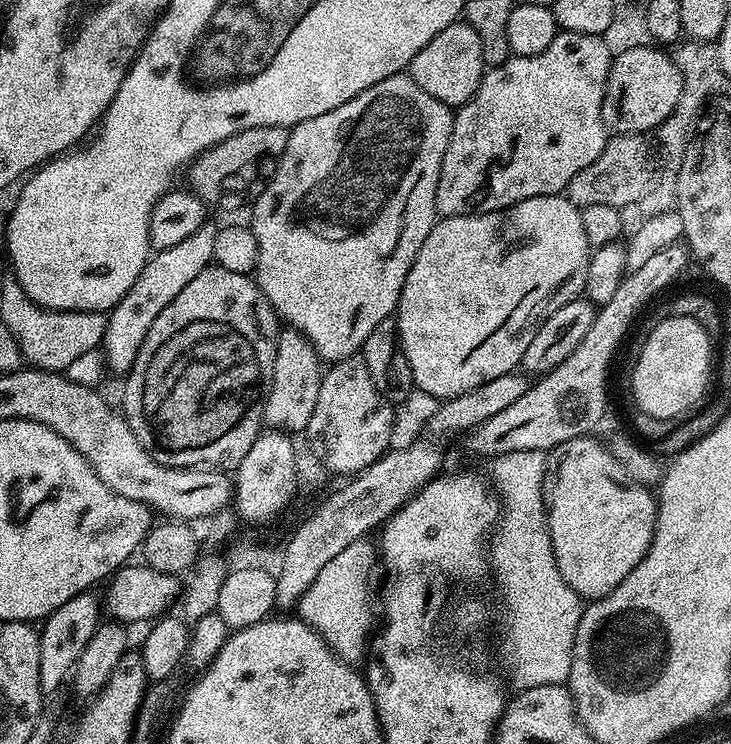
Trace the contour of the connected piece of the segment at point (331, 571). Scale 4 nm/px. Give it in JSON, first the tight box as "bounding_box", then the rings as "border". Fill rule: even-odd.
{"bounding_box":[298,539,378,661],"border":[[[371,539],[350,542],[342,554],[336,555],[310,582],[310,590],[298,601],[299,619],[304,620],[342,660],[363,661],[374,632],[372,624],[372,571],[378,568],[378,548]]]}

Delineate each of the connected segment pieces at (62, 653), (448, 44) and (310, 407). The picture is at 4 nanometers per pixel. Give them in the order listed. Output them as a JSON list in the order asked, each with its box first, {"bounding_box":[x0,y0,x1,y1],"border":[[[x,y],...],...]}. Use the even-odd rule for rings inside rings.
[{"bounding_box":[38,591,102,694],"border":[[[95,591],[80,592],[74,598],[70,598],[70,602],[66,602],[62,606],[58,606],[58,610],[54,610],[43,621],[40,633],[40,649],[38,650],[38,682],[40,690],[45,694],[56,694],[60,688],[60,683],[69,679],[70,673],[75,668],[78,658],[82,654],[82,650],[86,650],[86,642],[90,642],[90,638],[96,633],[96,628],[102,623],[102,600],[99,595],[95,596]]]},{"bounding_box":[406,22,485,110],"border":[[[463,22],[446,26],[442,34],[434,34],[434,38],[430,38],[430,42],[426,42],[426,46],[414,54],[406,69],[407,75],[419,88],[453,110],[466,103],[478,90],[485,71],[482,42],[478,42],[478,34],[474,34],[472,27]]]},{"bounding_box":[264,327,322,434],"border":[[[285,327],[276,342],[276,361],[268,387],[268,399],[264,402],[267,423],[274,426],[275,431],[297,434],[307,429],[310,414],[314,414],[321,375],[322,364],[312,344],[296,329]]]}]

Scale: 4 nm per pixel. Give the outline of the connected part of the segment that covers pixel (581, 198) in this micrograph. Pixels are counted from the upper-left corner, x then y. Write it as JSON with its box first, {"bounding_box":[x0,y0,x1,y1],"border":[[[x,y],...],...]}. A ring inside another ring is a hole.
{"bounding_box":[566,134,654,210],"border":[[[616,134],[608,139],[602,154],[598,154],[590,166],[578,170],[574,178],[570,178],[566,189],[568,201],[579,209],[586,206],[614,206],[627,210],[631,204],[638,203],[652,184],[652,168],[654,172],[654,156],[649,141],[647,144],[644,140],[647,139],[640,134]]]}

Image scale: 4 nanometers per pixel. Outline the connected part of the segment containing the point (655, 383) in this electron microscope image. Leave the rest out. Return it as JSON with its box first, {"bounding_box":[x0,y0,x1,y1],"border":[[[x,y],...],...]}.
{"bounding_box":[632,317,714,422],"border":[[[666,317],[660,321],[645,344],[638,348],[640,357],[632,368],[636,375],[632,380],[635,407],[648,416],[669,422],[691,413],[705,399],[708,375],[711,377],[714,372],[712,340],[710,333],[694,322],[694,318]]]}

